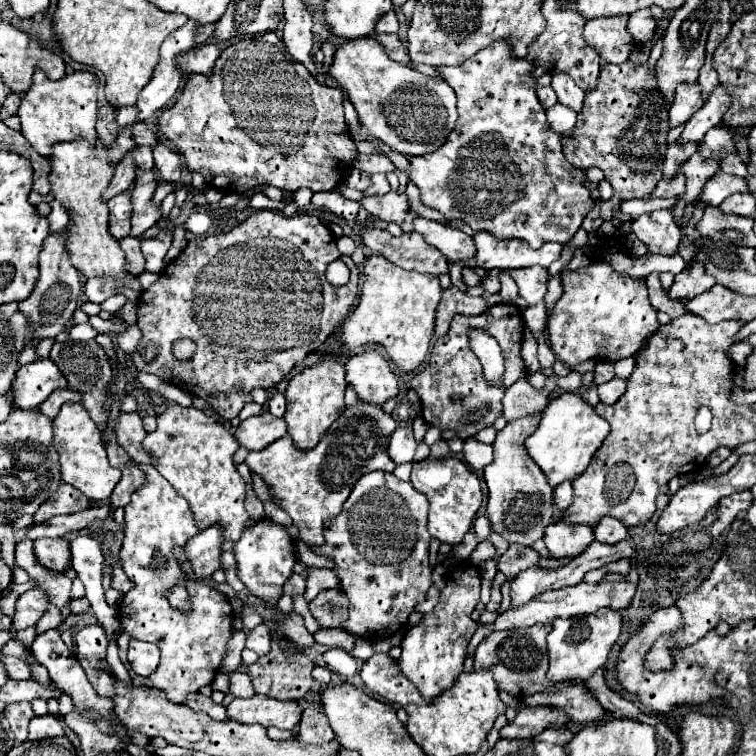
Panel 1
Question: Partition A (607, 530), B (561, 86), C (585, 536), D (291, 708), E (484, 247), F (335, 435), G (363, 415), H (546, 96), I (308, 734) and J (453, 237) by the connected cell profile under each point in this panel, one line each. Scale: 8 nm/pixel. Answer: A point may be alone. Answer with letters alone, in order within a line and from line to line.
A
B
C
D
E
F G
H
I
J

